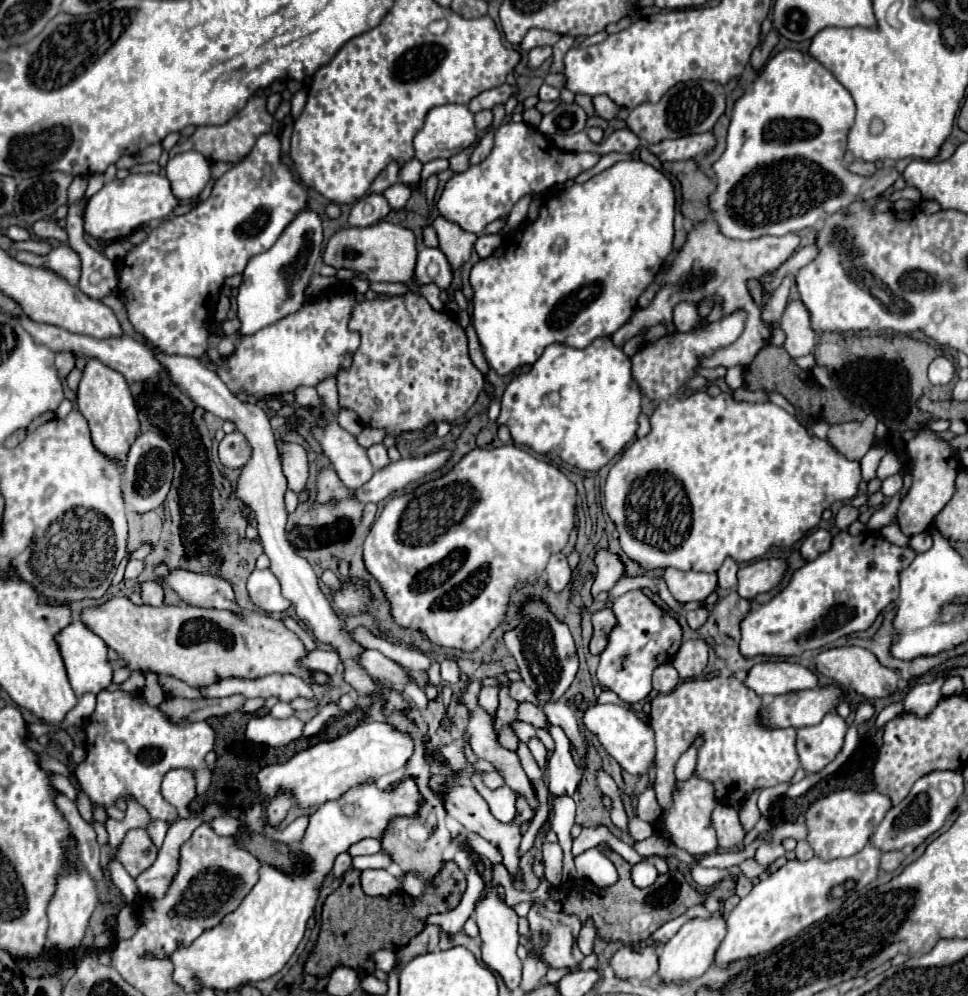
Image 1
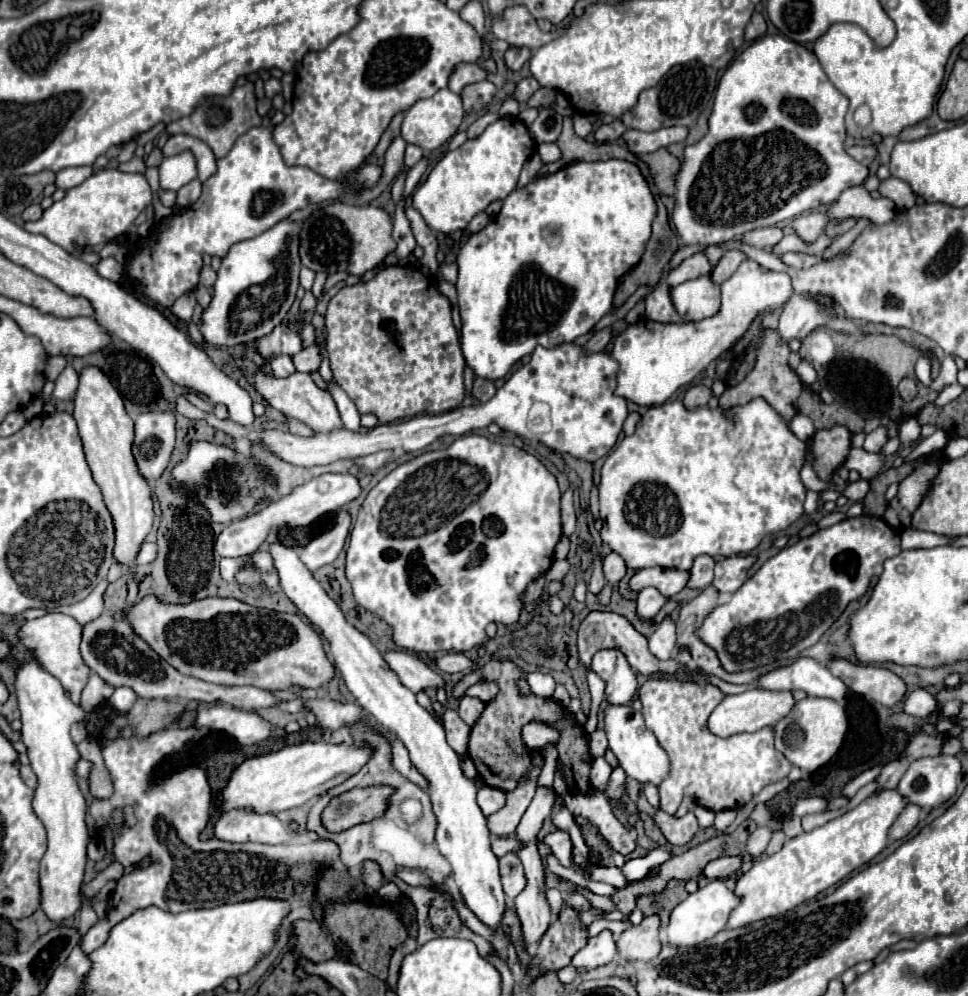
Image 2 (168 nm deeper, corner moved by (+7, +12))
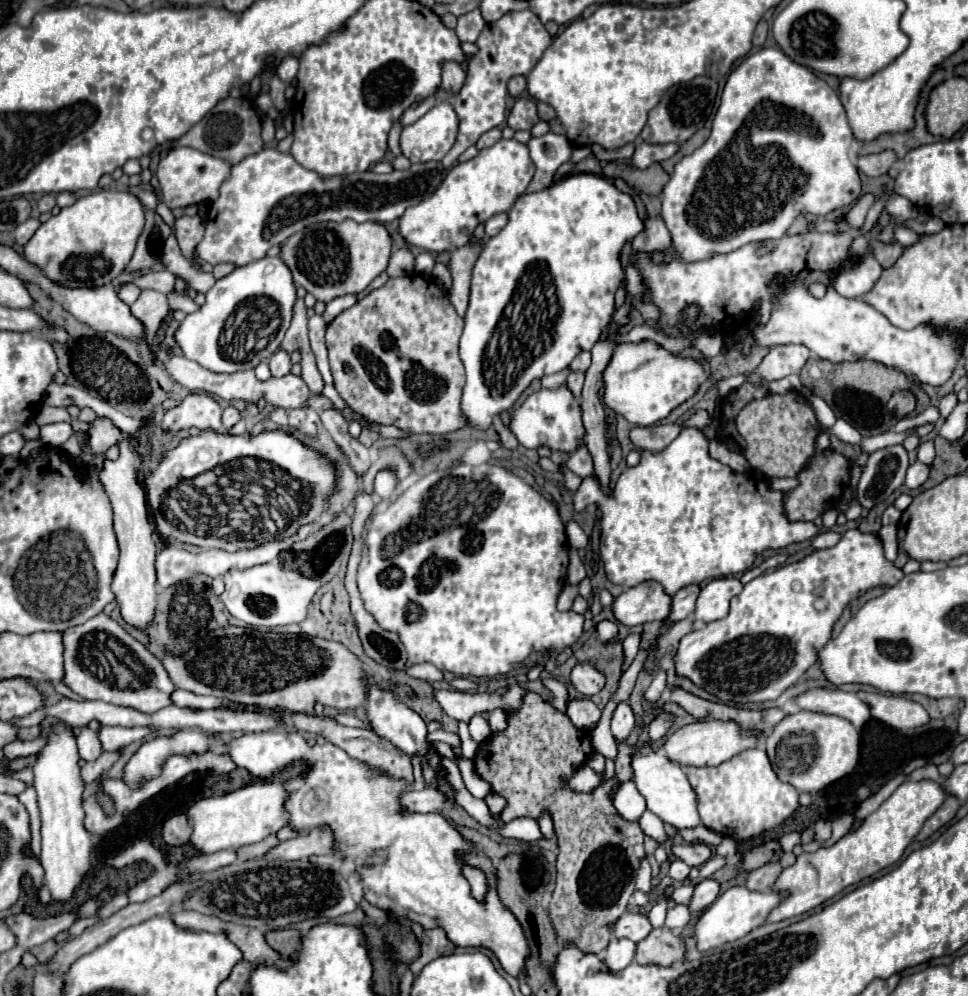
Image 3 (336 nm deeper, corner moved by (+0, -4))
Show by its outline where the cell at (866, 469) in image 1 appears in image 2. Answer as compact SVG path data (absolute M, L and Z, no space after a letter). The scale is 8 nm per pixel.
M853 448L849 452L849 458L847 458L845 466L849 470L857 470L863 480L871 480L885 466L885 454L879 454L879 452L877 454L869 454L863 448Z

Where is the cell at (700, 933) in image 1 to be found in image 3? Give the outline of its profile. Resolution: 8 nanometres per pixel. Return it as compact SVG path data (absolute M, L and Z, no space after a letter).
M734 886L726 892L722 892L712 906L708 906L694 926L694 940L698 952L708 952L714 948L720 948L728 942L736 942L744 938L750 930L764 924L768 912L780 902L780 894L776 892L752 892L746 886Z

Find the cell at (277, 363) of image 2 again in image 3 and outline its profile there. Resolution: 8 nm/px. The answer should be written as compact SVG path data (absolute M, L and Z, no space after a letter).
M278 350L270 356L270 372L272 376L286 376L290 374L290 368L292 368L292 362L290 362L290 354L286 350Z

